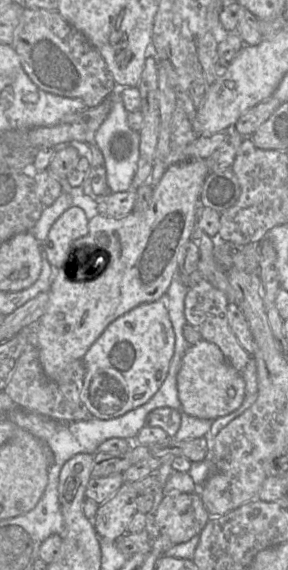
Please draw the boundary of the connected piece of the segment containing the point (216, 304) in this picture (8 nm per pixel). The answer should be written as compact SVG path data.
M201 279L190 287L185 298L185 318L202 336L202 339L217 345L230 364L242 372L246 367L250 354L241 346L232 332L228 317L227 307L229 300L226 294L212 286L207 280Z

